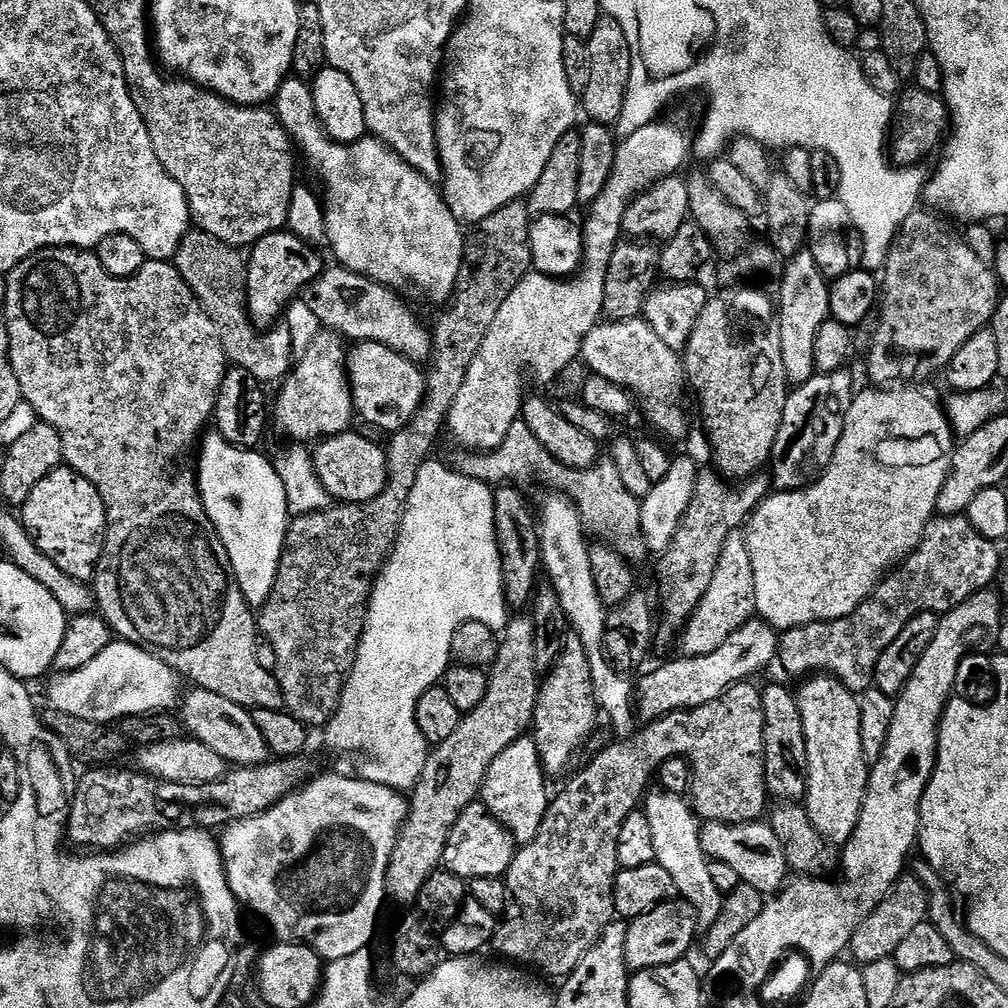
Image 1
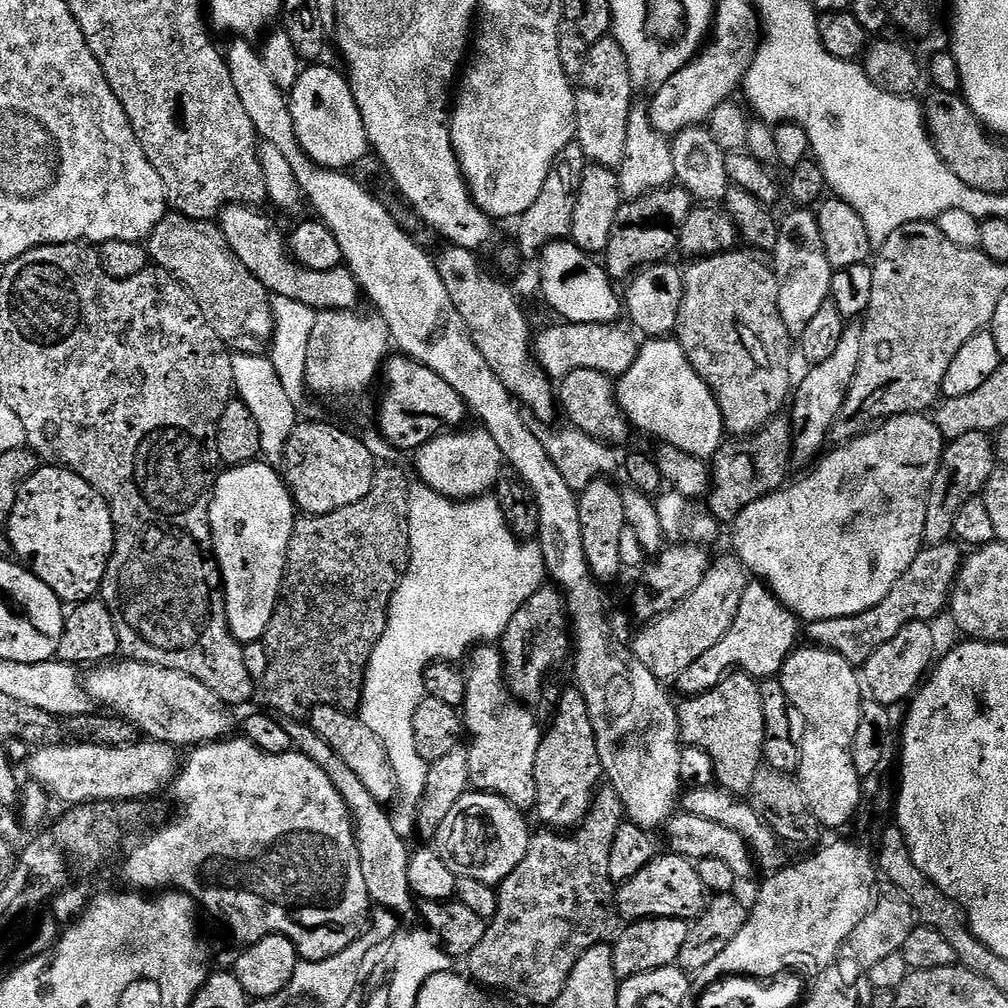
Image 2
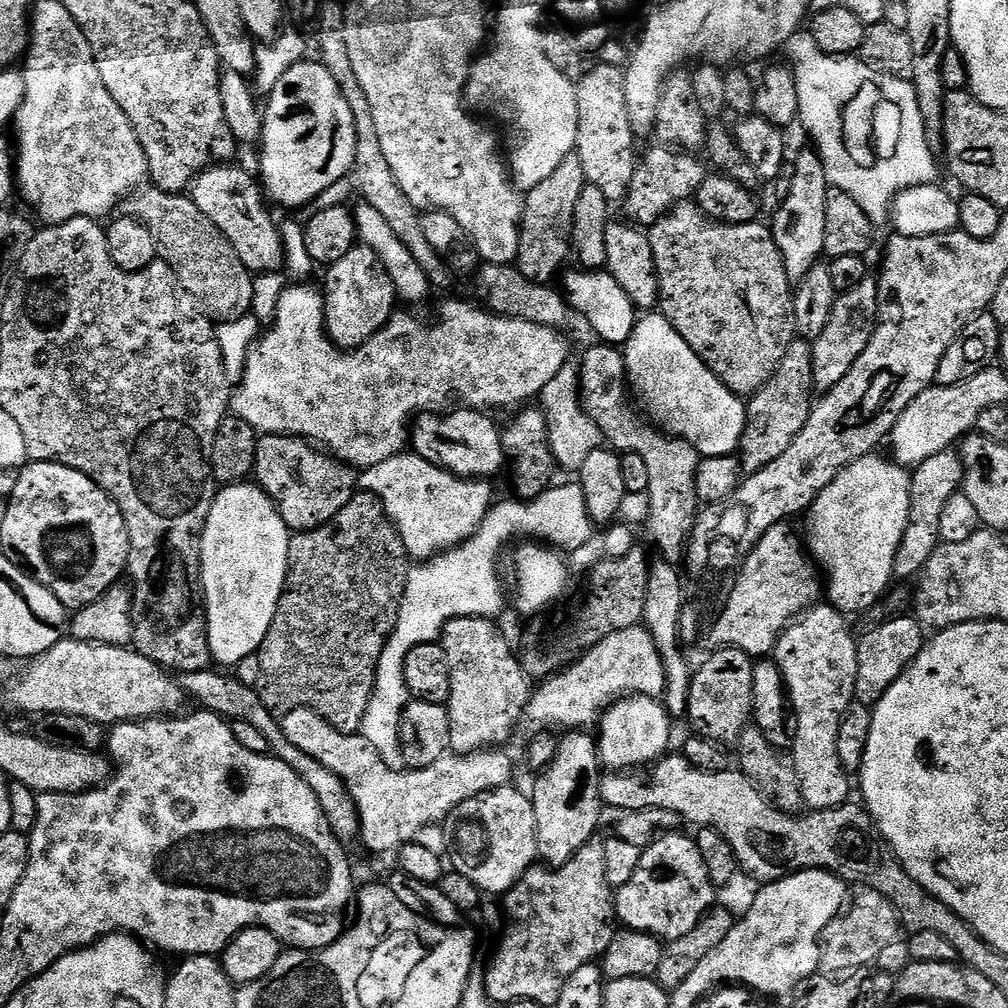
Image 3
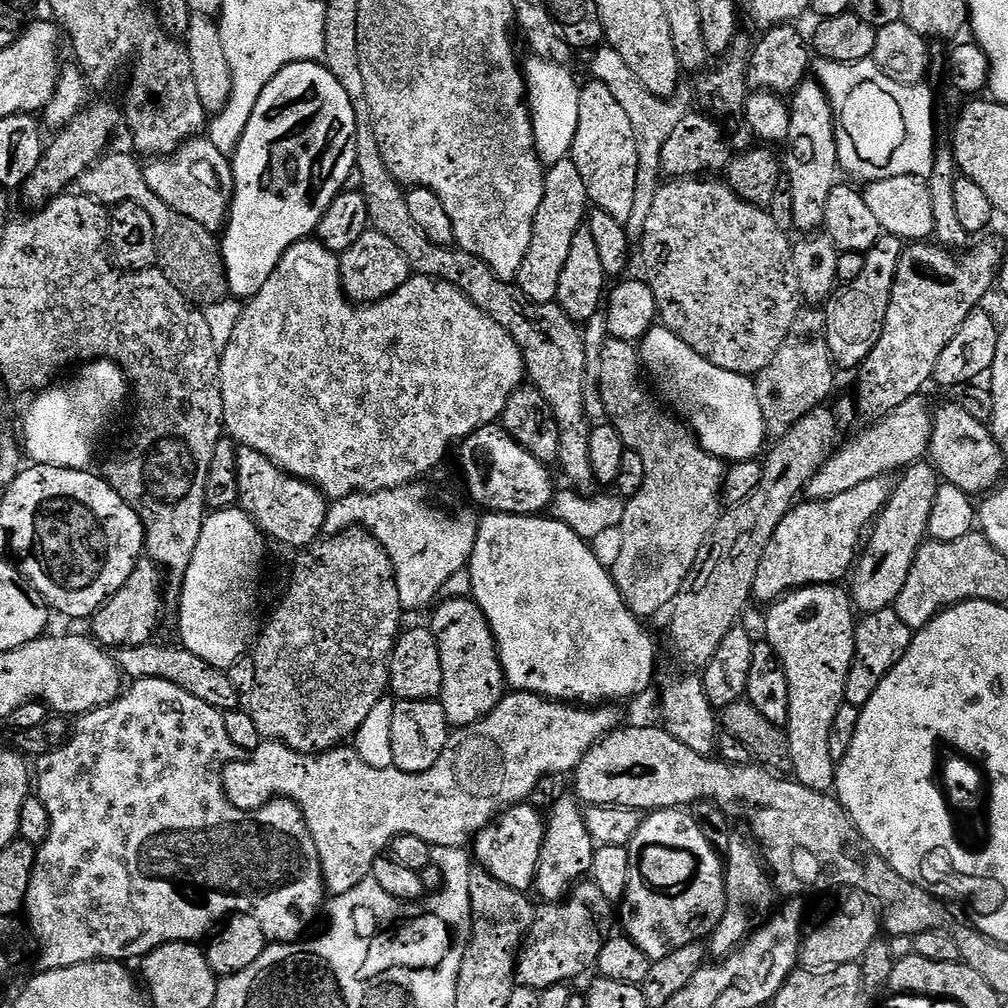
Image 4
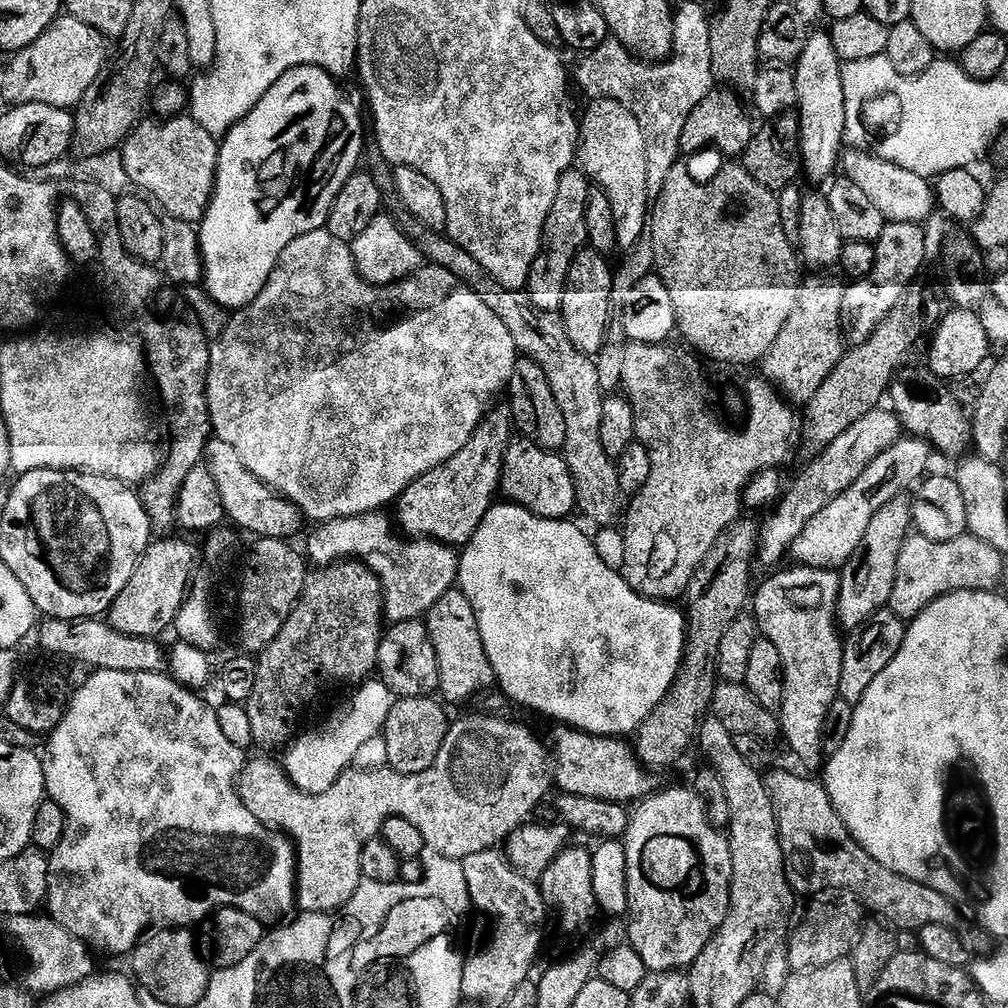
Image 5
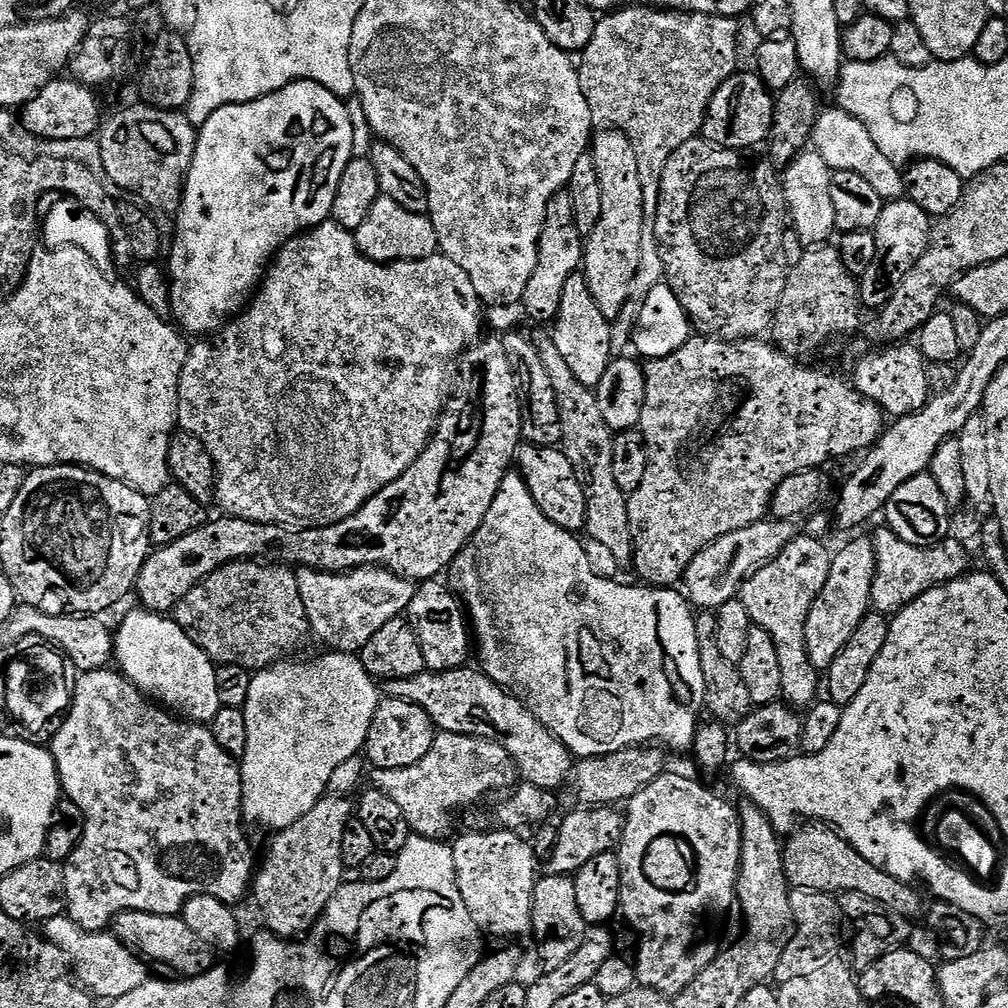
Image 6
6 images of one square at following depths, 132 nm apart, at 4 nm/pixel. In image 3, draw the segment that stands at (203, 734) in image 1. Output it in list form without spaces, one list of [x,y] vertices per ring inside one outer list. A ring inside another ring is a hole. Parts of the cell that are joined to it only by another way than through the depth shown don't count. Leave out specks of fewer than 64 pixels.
[[[65,638],[25,668],[28,669],[23,669],[4,692],[5,702],[20,714],[78,714],[105,726],[115,726],[129,720],[179,713],[180,703],[186,700],[184,689],[168,677],[171,675],[165,669],[128,646],[119,648]]]

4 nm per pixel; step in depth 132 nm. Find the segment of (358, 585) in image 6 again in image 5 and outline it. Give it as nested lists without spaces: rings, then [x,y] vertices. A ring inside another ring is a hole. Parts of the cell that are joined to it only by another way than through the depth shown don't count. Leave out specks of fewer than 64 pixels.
[[[380,512],[329,520],[317,528],[320,529],[309,538],[306,551],[307,559],[313,565],[331,566],[341,558],[368,558],[364,556],[371,552],[380,556],[378,576],[382,581],[382,612],[389,625],[427,617],[434,602],[438,602],[442,594],[453,591],[457,583],[460,561],[451,547],[426,538],[403,544],[391,536],[388,520]]]

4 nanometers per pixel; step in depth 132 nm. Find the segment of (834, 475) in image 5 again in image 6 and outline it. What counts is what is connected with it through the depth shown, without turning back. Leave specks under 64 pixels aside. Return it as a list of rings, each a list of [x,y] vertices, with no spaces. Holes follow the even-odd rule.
[[[765,518],[750,526],[742,526],[742,530],[722,534],[722,538],[707,544],[690,562],[682,577],[682,584],[688,587],[687,599],[693,609],[718,610],[726,602],[737,599],[745,582],[763,564],[771,562],[781,550],[790,546],[790,542],[796,539],[796,527],[791,520]]]

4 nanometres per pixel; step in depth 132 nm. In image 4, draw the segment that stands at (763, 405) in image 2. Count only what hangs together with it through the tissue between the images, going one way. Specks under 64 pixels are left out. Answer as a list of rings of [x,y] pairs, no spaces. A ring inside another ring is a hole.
[[[689,178],[687,180],[669,179],[661,183],[660,189],[654,194],[654,206],[650,210],[650,215],[646,217],[644,230],[638,240],[638,260],[644,263],[644,268],[648,271],[646,282],[654,294],[658,320],[663,327],[668,328],[690,350],[702,354],[706,362],[718,366],[722,370],[730,370],[734,374],[755,377],[774,358],[774,354],[782,346],[782,342],[787,338],[788,332],[794,326],[797,316],[802,311],[802,297],[798,286],[798,270],[794,270],[794,254],[792,253],[793,241],[788,240],[786,233],[780,229],[780,224],[771,216],[768,208],[759,208],[734,194],[726,182],[715,184],[712,178]]]

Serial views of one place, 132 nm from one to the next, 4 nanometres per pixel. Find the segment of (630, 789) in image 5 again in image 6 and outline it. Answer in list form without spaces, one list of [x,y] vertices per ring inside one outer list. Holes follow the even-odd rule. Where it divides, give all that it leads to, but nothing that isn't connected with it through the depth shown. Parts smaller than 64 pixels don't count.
[[[472,667],[425,670],[410,678],[389,680],[386,692],[391,699],[409,700],[422,706],[440,732],[476,734],[481,731],[480,720],[489,724],[516,761],[519,775],[527,783],[539,788],[559,789],[559,784],[572,775],[572,752],[532,713],[519,695],[493,682],[479,667]]]

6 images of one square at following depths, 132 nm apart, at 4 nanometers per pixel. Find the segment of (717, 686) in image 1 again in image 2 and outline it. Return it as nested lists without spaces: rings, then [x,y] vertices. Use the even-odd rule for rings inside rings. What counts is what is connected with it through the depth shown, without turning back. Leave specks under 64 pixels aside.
[[[749,582],[742,594],[742,606],[738,606],[738,614],[722,642],[710,646],[698,662],[690,662],[688,669],[679,676],[678,685],[684,691],[683,695],[689,697],[710,691],[737,670],[753,678],[779,677],[786,658],[797,647],[799,636],[802,636],[802,624],[798,617],[768,589],[767,584]]]

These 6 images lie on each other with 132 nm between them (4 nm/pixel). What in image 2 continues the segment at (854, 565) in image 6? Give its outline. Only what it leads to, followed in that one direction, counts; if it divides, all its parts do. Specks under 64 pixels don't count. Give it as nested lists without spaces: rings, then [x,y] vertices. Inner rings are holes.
[[[987,432],[962,434],[962,438],[951,441],[945,447],[938,474],[928,488],[924,527],[925,545],[947,544],[953,539],[954,518],[958,516],[958,510],[962,510],[966,502],[977,499],[983,493],[986,482],[997,467],[994,440]]]

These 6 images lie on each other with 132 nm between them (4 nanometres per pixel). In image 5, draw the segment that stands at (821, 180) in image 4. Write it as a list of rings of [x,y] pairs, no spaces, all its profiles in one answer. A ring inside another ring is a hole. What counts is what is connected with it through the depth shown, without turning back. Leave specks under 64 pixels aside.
[[[827,31],[816,32],[813,36],[811,33],[805,39],[804,49],[800,59],[795,61],[794,71],[798,86],[795,111],[800,118],[802,168],[810,179],[827,181],[833,175],[831,172],[837,171],[840,153],[846,144],[844,137],[846,90],[842,90],[842,62],[834,50],[834,42]]]

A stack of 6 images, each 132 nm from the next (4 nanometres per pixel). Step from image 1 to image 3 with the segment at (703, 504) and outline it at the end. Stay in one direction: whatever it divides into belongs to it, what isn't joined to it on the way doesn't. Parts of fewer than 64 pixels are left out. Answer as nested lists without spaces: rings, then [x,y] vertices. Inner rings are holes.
[[[797,338],[790,350],[786,350],[786,358],[782,358],[770,382],[747,401],[748,421],[738,449],[740,466],[745,473],[751,474],[770,466],[770,462],[779,458],[789,448],[790,442],[802,434],[802,426],[806,426],[814,407],[815,386],[812,344]]]

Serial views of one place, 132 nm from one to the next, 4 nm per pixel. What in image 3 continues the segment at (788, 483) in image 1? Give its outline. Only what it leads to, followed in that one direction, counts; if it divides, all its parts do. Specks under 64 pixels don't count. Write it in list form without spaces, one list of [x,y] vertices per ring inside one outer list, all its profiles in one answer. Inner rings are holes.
[[[869,278],[854,290],[837,295],[836,305],[830,314],[830,322],[819,339],[812,344],[812,361],[814,362],[815,391],[823,394],[829,392],[846,374],[850,374],[850,366],[858,362],[862,350],[870,346],[870,338],[876,330],[880,314],[880,285]]]

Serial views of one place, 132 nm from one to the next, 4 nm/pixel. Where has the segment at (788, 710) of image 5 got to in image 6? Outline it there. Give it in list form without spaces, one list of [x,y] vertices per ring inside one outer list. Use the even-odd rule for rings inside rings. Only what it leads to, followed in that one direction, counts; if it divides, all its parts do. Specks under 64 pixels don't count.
[[[804,534],[797,535],[796,539],[790,542],[790,546],[781,550],[768,564],[763,564],[740,590],[739,599],[744,601],[746,610],[750,610],[753,625],[762,627],[770,633],[778,646],[778,654],[780,655],[778,663],[782,665],[783,699],[797,710],[807,709],[817,703],[816,691],[819,688],[821,691],[822,688],[821,673],[808,656],[806,624],[818,594],[822,594],[822,590],[826,586],[826,578],[830,578],[832,558],[833,553],[828,552],[827,546],[822,541],[815,540],[812,536],[804,536]]]

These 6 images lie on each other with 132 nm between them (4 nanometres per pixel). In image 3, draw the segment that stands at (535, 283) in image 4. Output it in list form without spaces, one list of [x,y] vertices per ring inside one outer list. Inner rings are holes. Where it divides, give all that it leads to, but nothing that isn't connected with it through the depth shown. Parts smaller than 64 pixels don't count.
[[[573,154],[565,158],[562,166],[558,166],[558,170],[550,174],[550,178],[527,189],[524,196],[524,222],[514,264],[530,282],[551,285],[552,279],[565,271],[564,263],[572,256],[574,209],[585,183],[582,162]]]

